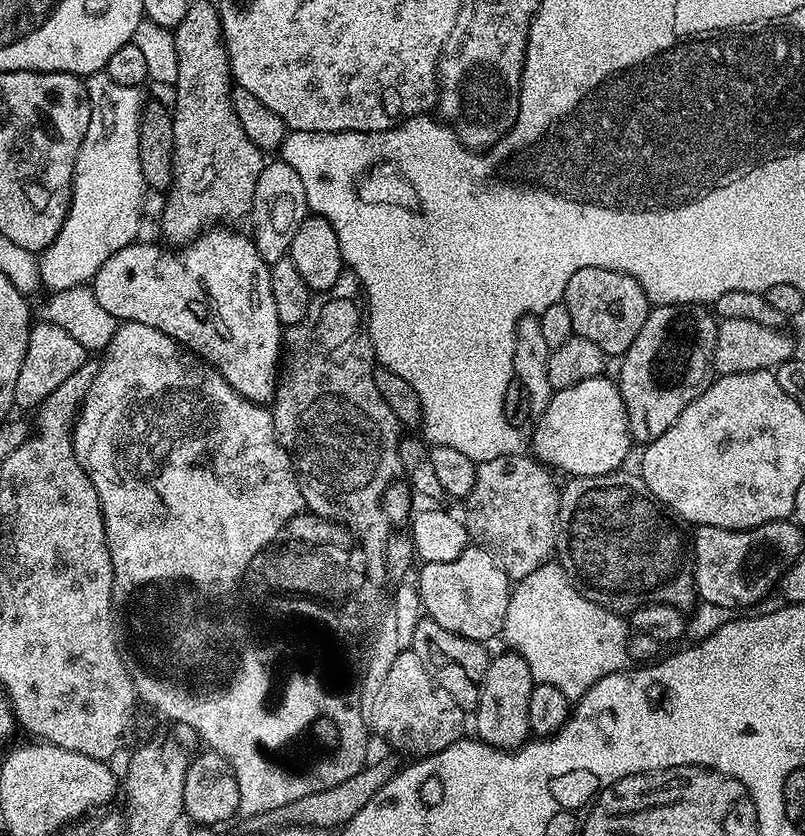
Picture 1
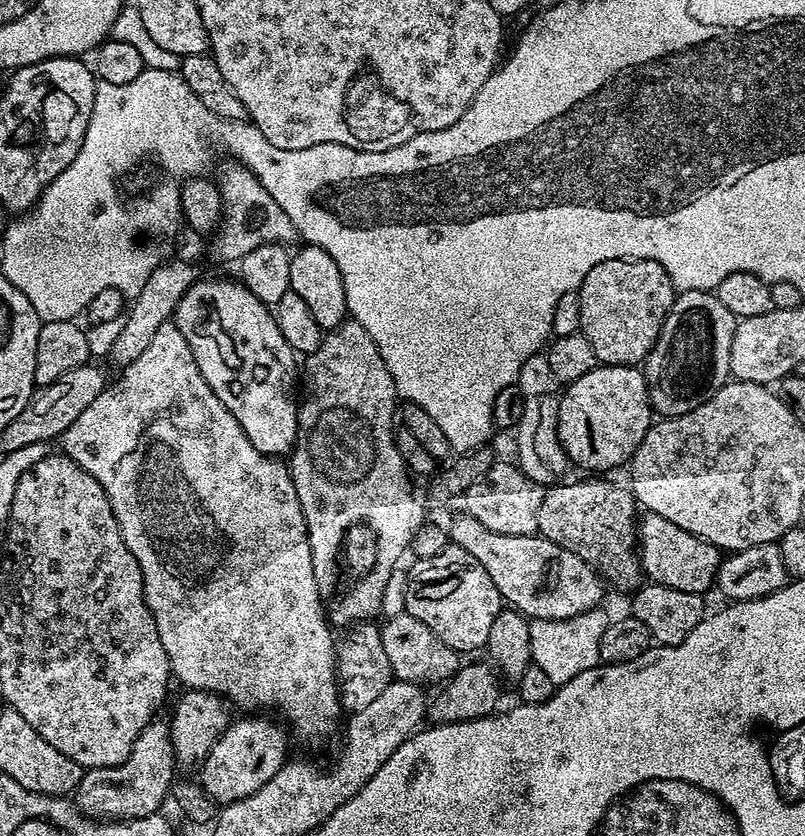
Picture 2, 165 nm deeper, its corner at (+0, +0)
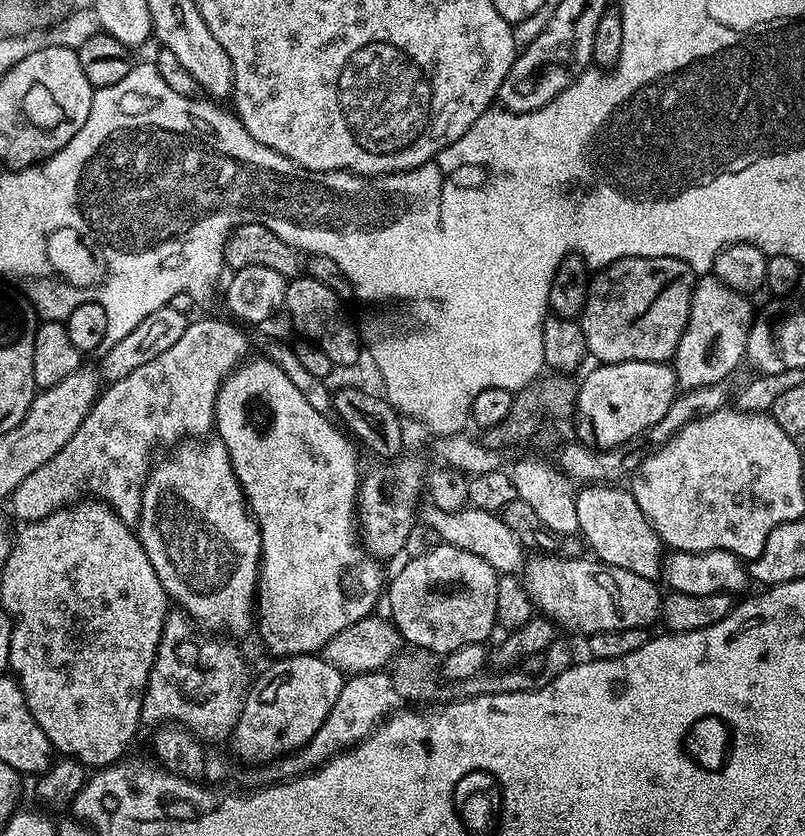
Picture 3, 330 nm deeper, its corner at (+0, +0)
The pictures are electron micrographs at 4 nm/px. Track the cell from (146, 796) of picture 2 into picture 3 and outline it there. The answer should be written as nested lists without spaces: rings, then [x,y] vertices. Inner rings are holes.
[[[169,611],[140,707],[140,719],[145,725],[159,726],[169,722],[183,724],[204,742],[220,740],[223,736],[224,739],[231,737],[232,727],[238,722],[244,698],[248,694],[250,675],[248,676],[248,664],[244,661],[243,654],[230,641],[219,640],[216,636],[219,635],[201,630],[192,617],[184,612]]]

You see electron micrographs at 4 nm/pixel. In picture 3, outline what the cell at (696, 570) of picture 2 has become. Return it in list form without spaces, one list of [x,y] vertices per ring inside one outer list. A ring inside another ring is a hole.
[[[588,482],[576,493],[578,506],[579,535],[592,547],[591,555],[604,564],[630,570],[647,580],[656,580],[662,572],[662,561],[666,556],[654,526],[642,514],[631,491],[624,486],[613,486],[608,482]]]

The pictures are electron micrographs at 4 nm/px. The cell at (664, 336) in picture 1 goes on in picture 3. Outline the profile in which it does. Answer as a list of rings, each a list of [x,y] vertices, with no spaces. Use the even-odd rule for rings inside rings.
[[[704,274],[696,281],[690,302],[690,318],[670,363],[681,389],[701,388],[725,383],[728,375],[746,360],[748,335],[752,329],[754,308],[745,293],[723,284],[718,277]]]

